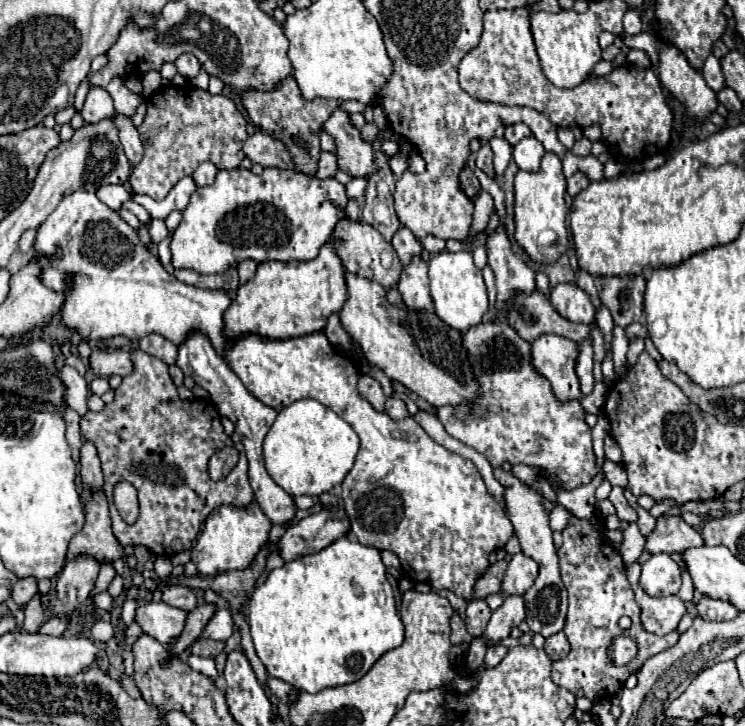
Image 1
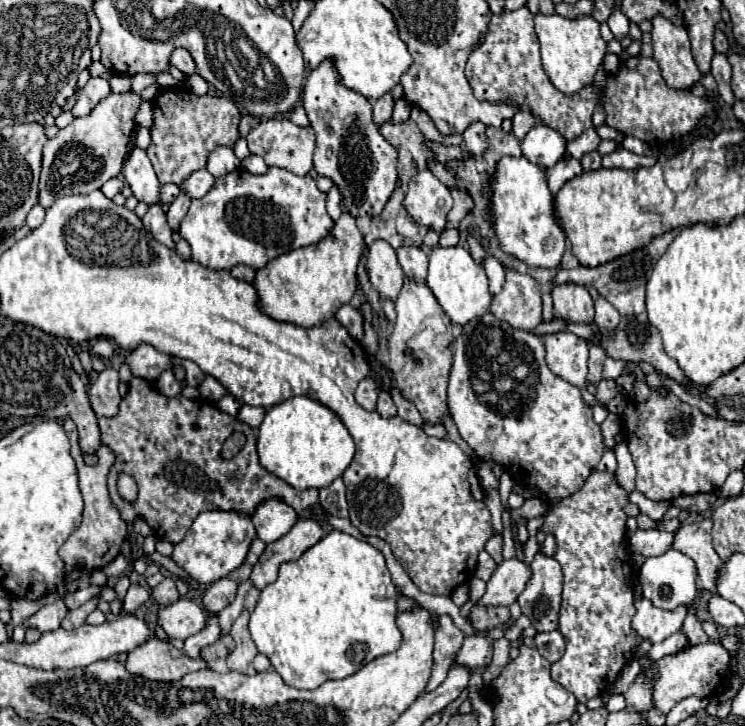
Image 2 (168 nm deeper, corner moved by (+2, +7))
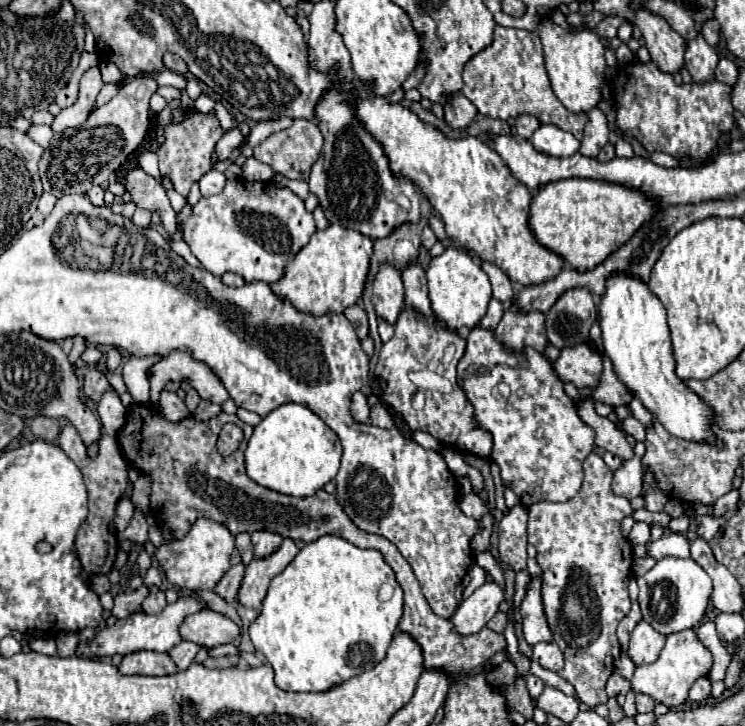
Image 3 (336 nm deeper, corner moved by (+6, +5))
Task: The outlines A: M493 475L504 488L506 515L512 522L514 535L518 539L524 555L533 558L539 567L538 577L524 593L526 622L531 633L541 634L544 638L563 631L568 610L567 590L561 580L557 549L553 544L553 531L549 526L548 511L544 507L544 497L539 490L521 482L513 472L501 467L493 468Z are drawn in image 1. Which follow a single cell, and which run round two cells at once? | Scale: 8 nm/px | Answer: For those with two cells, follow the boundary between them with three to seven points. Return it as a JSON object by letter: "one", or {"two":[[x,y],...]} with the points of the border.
{"A":"one"}

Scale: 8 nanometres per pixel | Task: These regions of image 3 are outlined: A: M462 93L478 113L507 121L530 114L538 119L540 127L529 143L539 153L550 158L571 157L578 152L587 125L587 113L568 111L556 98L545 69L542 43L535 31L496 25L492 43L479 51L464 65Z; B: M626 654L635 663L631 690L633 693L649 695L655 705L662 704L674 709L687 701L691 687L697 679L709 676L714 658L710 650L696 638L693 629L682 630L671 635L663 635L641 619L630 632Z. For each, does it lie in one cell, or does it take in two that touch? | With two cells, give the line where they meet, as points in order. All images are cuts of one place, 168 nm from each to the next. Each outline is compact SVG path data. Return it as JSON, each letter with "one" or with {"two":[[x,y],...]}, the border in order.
{"A":{"two":[[541,124],[555,124],[571,132],[580,140]]},"B":{"two":[[667,636],[658,656],[652,662],[635,666]]}}

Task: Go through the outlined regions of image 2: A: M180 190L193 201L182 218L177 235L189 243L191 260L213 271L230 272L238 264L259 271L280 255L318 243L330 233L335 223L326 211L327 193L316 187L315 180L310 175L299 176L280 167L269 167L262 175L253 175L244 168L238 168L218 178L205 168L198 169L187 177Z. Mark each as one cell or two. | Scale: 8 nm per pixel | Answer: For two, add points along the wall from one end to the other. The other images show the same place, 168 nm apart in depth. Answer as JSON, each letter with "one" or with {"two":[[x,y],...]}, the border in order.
{"A":{"two":[[216,178],[214,184],[201,197],[193,200]]}}

